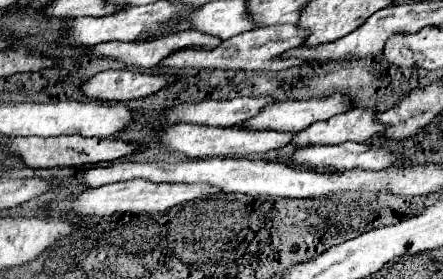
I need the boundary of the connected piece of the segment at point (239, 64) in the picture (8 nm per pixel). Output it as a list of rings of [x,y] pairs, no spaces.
[[[281,24],[281,26],[267,26],[249,30],[245,34],[237,34],[229,40],[223,40],[213,50],[179,50],[177,54],[171,54],[169,58],[159,62],[159,68],[179,68],[179,70],[283,70],[291,66],[299,66],[301,60],[289,58],[279,60],[279,56],[289,50],[303,44],[307,38],[307,32],[297,30],[295,24]]]

